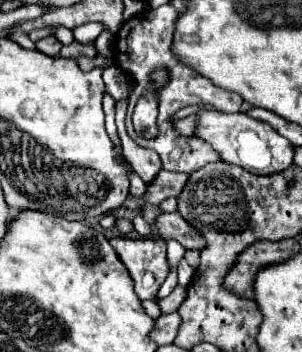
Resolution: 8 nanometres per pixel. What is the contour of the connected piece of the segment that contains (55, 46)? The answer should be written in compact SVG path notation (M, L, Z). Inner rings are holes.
M47 36L47 38L37 40L35 42L35 48L41 50L43 54L47 54L47 56L57 56L59 50L61 50L61 42L55 36Z

